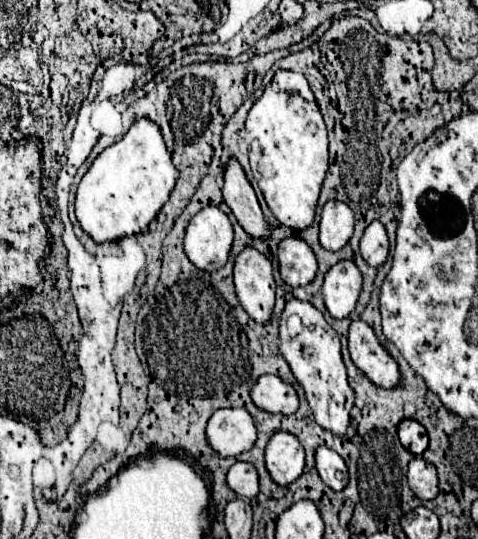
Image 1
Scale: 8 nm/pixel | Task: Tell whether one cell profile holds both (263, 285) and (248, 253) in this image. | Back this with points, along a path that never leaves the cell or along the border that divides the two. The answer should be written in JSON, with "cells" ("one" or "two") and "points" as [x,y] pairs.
{"cells":"one","points":[[252,260]]}

